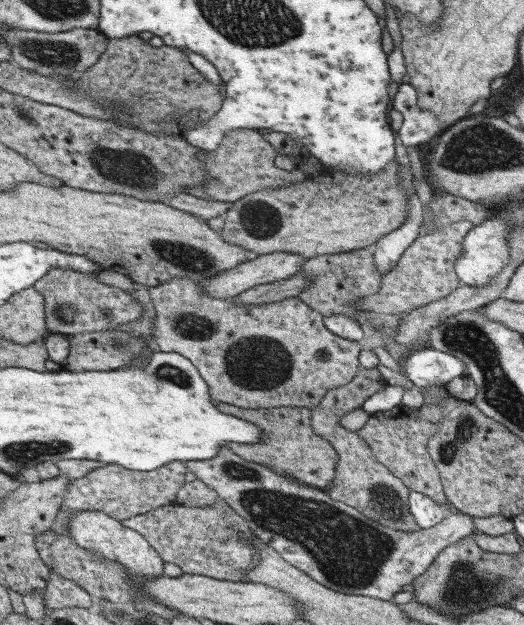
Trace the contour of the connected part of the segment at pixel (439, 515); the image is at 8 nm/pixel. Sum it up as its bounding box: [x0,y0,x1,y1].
[408,491,456,531]

